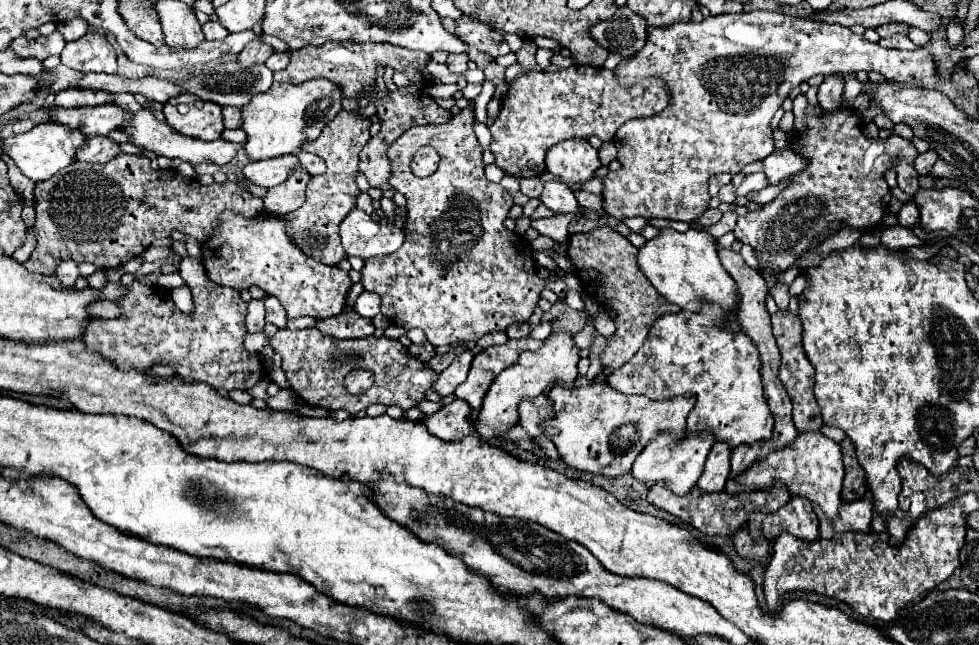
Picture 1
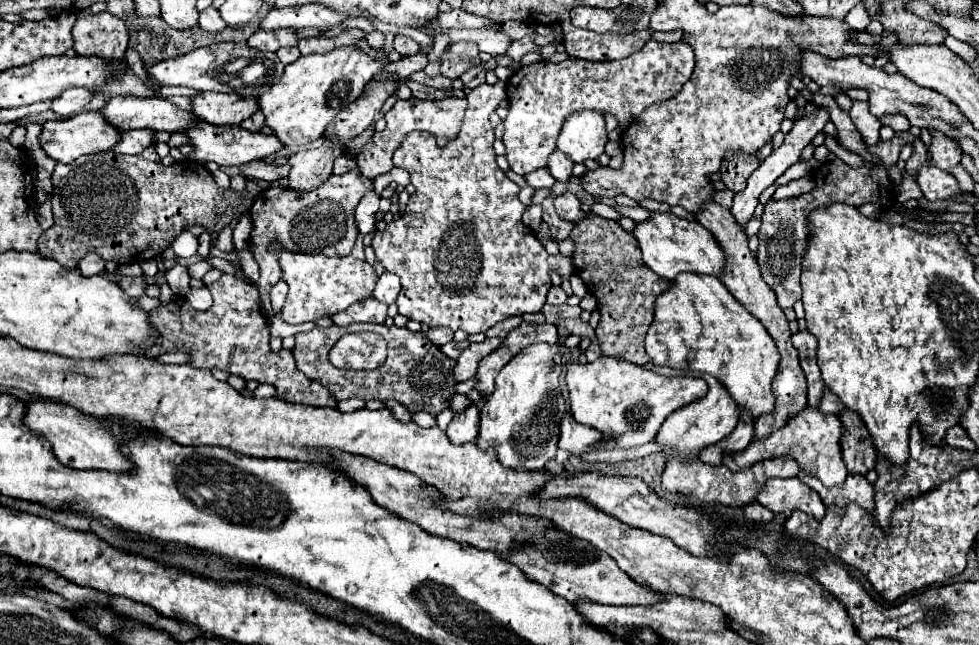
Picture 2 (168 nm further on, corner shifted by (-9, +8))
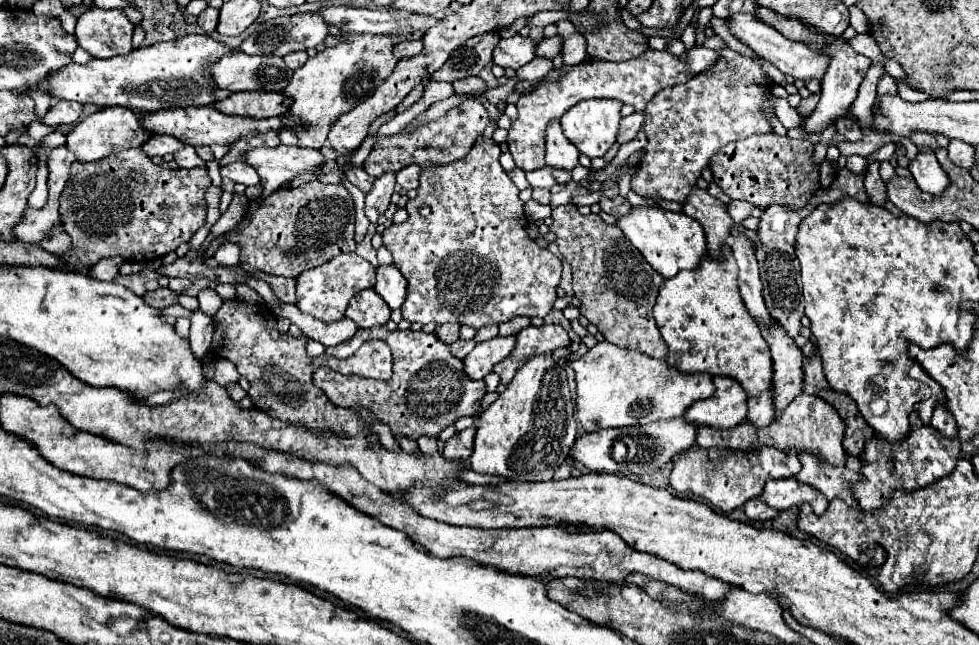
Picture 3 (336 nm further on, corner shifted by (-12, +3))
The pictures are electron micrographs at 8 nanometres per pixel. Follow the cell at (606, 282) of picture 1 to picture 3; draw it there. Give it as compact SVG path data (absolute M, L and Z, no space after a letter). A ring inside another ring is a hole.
M574 204L552 210L556 244L572 264L574 296L580 298L580 314L586 316L604 338L626 350L640 350L652 358L666 356L666 344L656 328L652 306L664 278L648 266L642 254L624 238L618 226L608 226L598 214L582 216Z

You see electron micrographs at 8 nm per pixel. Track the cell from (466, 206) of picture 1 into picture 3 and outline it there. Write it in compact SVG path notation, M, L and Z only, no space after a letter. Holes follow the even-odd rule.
M480 134L462 160L422 166L418 196L406 204L408 220L384 230L382 242L394 258L392 264L402 270L402 276L408 280L408 296L400 308L404 320L420 324L456 322L480 330L484 326L508 322L508 318L516 316L544 318L552 310L562 262L550 250L540 248L532 238L528 238L528 218L524 216L524 202L518 198L520 190L508 178L498 158L500 146L492 138ZM422 204L432 208L428 218L418 214Z

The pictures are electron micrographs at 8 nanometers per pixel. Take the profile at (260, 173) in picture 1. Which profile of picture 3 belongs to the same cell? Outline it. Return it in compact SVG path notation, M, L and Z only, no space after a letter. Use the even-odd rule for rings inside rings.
M244 162L226 164L226 166L220 168L220 174L224 178L230 178L230 180L234 180L238 184L244 184L244 186L254 186L254 184L260 182L256 170L252 166L248 166L248 164L244 164Z

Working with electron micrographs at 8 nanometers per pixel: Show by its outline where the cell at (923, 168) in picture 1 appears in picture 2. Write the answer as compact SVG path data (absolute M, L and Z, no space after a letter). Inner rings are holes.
M931 131L931 137L933 137L933 143L929 147L929 153L933 157L933 163L943 171L951 171L953 165L959 165L963 153L957 141L951 137L945 137L939 131Z

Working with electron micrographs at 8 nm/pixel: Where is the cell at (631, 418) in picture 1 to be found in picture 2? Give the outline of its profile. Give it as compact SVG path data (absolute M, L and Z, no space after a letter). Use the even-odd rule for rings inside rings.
M599 357L599 359L595 359L593 363L573 363L573 361L567 363L567 389L569 389L573 419L575 419L577 423L581 423L581 425L589 425L589 427L595 427L595 429L599 429L601 433L605 433L605 439L609 439L609 443L605 443L603 449L615 449L615 447L619 447L619 449L631 449L631 447L645 445L645 443L653 441L655 435L657 435L657 431L659 431L659 427L661 427L661 423L663 423L675 409L679 409L679 407L683 407L683 405L689 405L689 403L693 403L693 401L697 401L697 399L701 399L701 397L707 395L707 383L705 383L705 379L701 379L701 377L693 377L693 375L659 375L659 373L655 373L655 371L651 371L651 369L645 369L643 365L629 363L629 361L621 359L621 357Z

